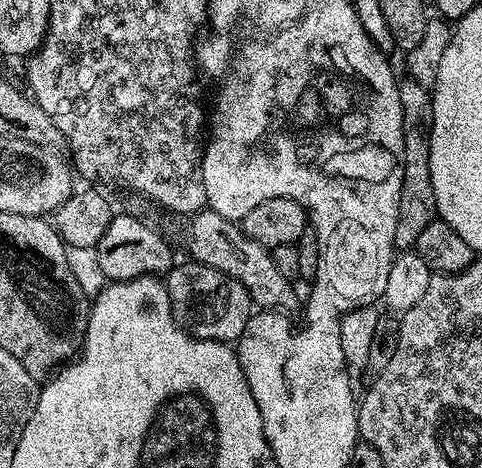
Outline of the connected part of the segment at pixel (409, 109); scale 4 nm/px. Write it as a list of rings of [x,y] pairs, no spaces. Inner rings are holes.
[[[410,78],[399,80],[399,97],[401,98],[401,126],[405,138],[405,158],[397,210],[395,246],[399,250],[411,250],[414,249],[417,238],[421,238],[421,230],[425,230],[425,226],[429,226],[429,222],[437,216],[433,178],[429,170],[429,146],[431,145],[429,137],[433,126],[433,102],[432,93]]]

